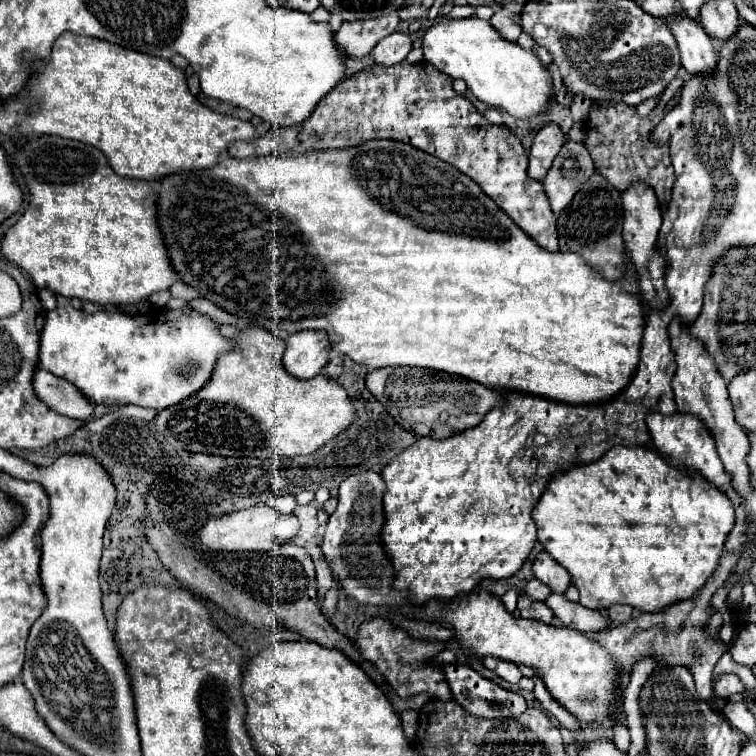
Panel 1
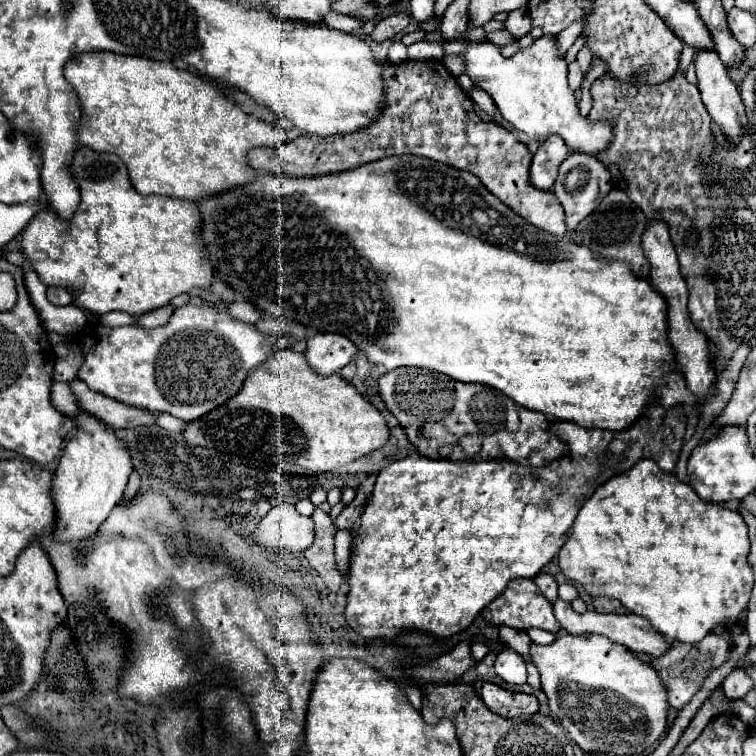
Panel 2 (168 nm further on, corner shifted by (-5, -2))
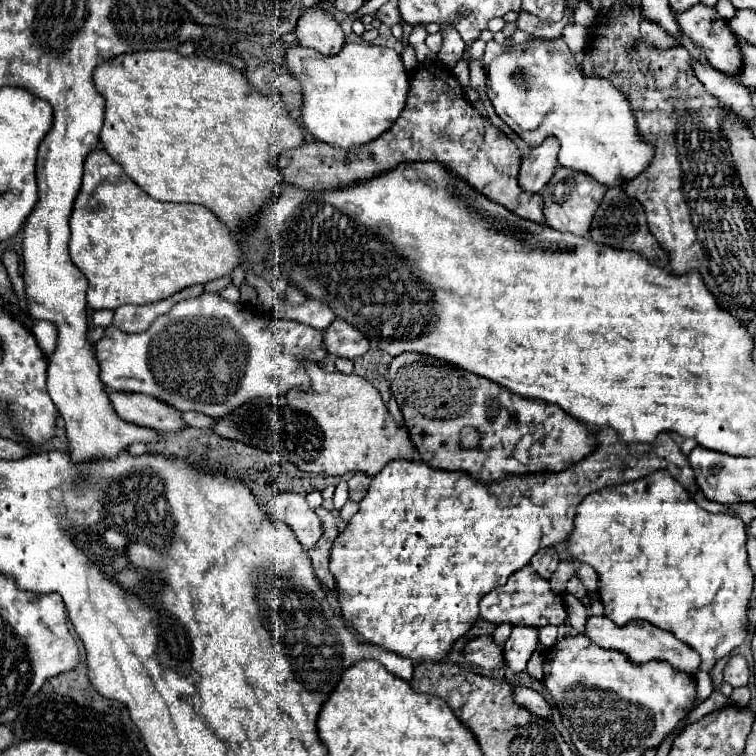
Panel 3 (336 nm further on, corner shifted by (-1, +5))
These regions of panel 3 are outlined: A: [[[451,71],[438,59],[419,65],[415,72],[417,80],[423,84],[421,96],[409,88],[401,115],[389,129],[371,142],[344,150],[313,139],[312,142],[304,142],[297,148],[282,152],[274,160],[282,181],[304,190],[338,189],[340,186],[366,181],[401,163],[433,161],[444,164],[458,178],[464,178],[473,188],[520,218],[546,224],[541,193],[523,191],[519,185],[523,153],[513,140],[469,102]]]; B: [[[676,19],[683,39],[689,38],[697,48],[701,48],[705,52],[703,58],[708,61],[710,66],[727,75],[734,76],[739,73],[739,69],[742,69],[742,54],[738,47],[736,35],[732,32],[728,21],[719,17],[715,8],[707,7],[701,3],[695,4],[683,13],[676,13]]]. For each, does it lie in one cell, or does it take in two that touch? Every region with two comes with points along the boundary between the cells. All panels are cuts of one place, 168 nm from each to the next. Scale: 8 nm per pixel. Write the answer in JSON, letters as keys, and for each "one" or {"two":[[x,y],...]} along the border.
{"A":"one","B":"one"}

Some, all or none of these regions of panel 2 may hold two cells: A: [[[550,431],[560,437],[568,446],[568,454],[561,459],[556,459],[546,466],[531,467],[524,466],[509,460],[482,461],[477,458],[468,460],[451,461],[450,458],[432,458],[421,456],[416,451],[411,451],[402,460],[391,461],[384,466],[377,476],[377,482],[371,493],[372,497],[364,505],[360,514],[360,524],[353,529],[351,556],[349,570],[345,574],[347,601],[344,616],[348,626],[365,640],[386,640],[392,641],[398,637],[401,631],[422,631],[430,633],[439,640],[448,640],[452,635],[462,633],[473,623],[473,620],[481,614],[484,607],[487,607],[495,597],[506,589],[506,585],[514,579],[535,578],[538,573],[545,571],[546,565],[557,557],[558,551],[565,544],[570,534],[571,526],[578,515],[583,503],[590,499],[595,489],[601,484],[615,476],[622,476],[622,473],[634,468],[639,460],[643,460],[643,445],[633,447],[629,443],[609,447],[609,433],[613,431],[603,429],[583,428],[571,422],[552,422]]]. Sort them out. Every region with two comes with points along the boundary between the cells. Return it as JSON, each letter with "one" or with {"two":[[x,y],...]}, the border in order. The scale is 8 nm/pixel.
{"A":"one"}

